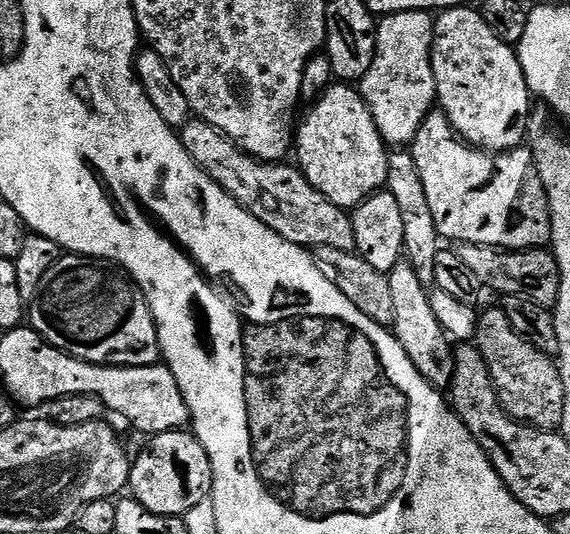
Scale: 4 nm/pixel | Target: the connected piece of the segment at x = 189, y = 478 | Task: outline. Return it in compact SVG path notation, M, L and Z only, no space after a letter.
M177 431L175 433L157 433L152 441L140 454L135 454L128 480L130 495L146 511L154 511L154 515L170 515L171 517L183 517L198 503L210 497L212 491L212 464L206 455L206 447L196 438L191 431Z

